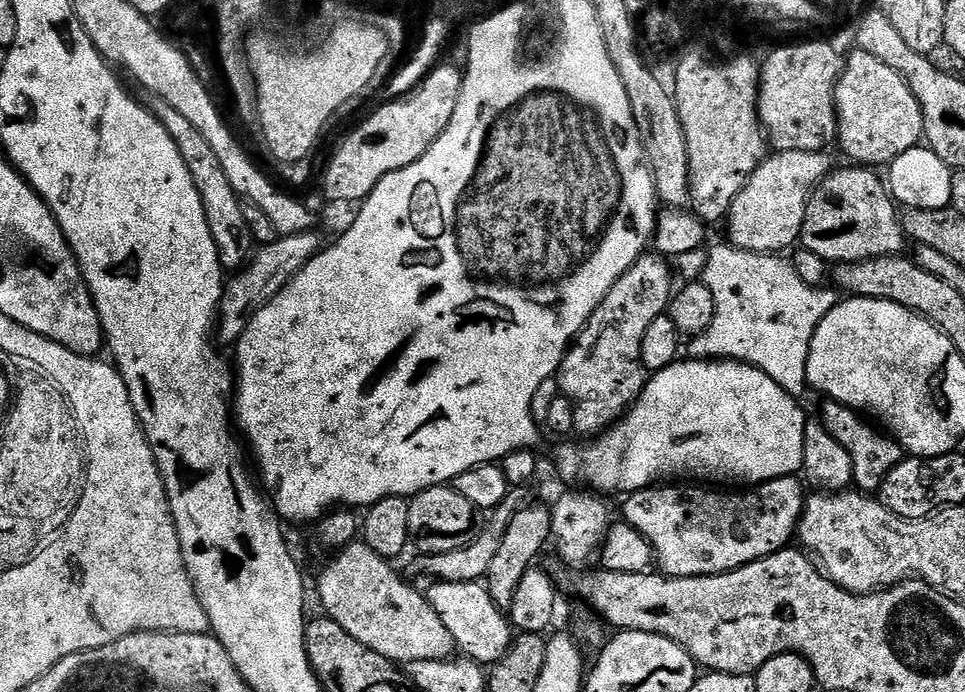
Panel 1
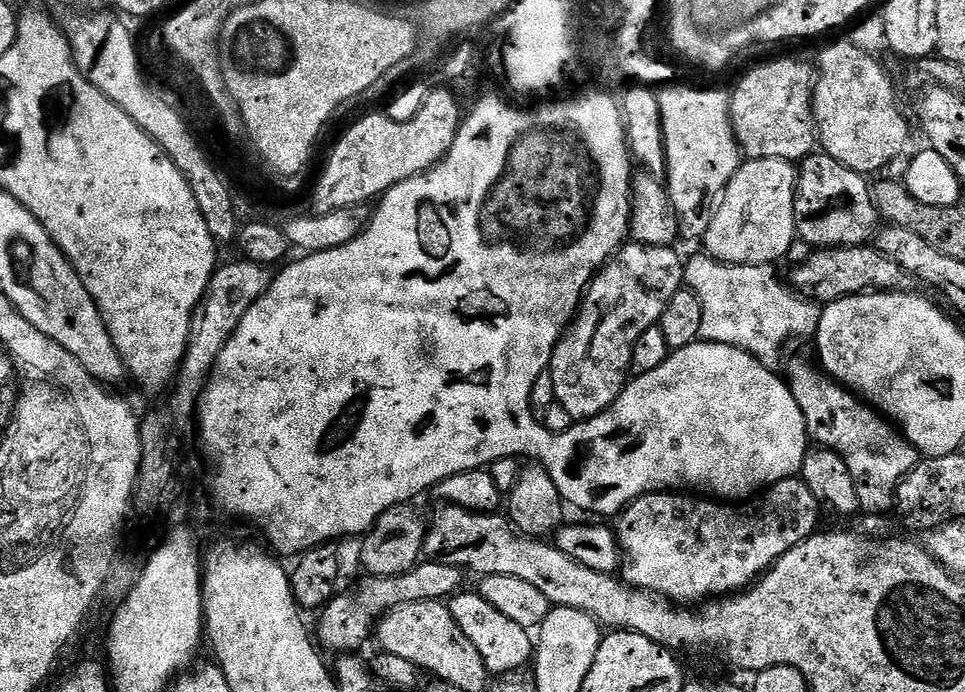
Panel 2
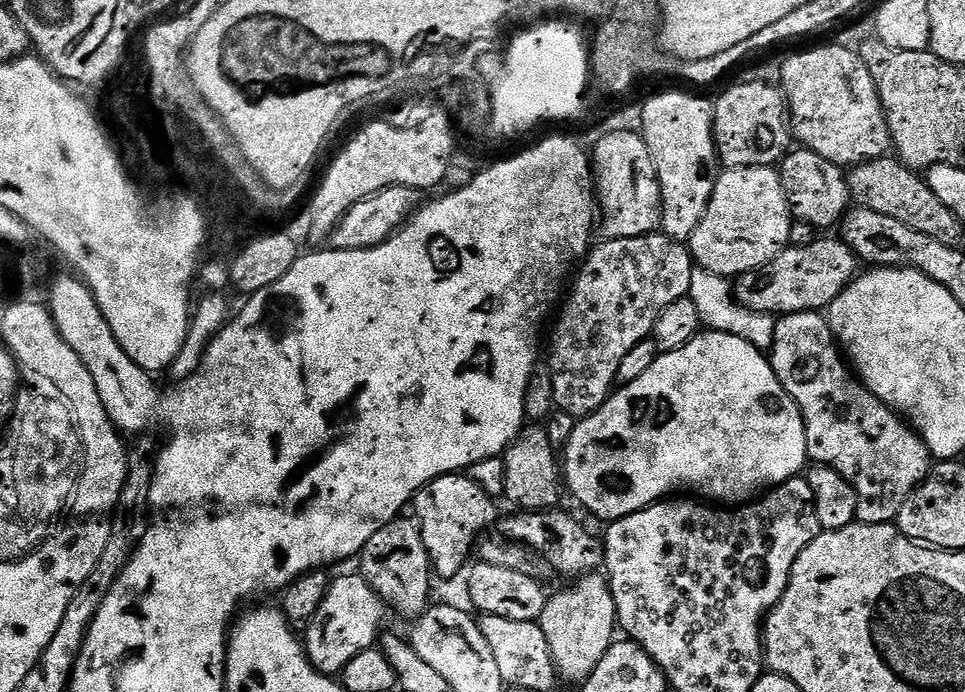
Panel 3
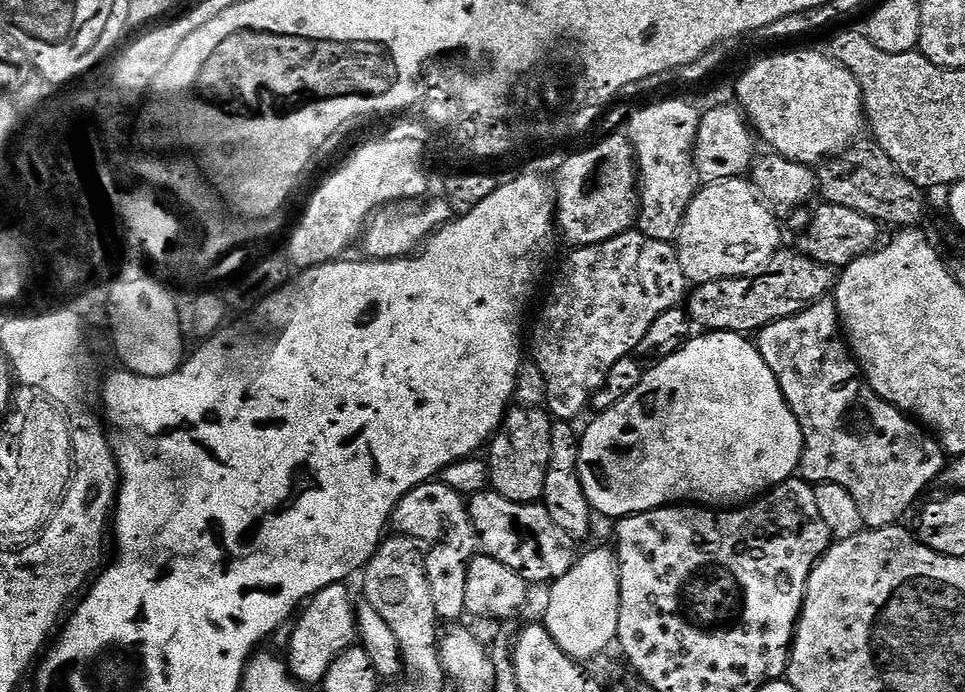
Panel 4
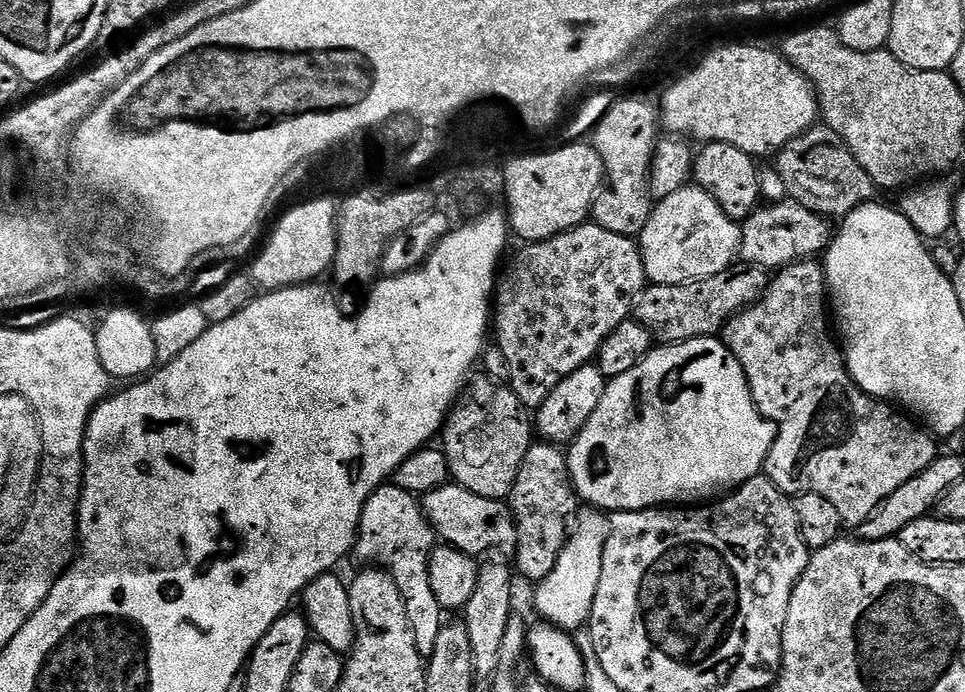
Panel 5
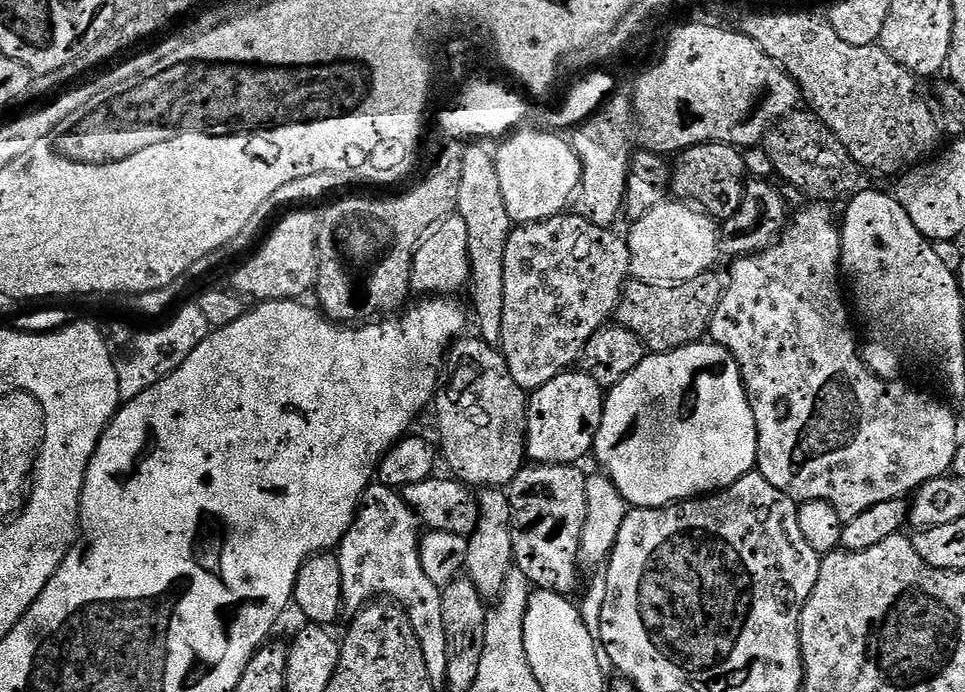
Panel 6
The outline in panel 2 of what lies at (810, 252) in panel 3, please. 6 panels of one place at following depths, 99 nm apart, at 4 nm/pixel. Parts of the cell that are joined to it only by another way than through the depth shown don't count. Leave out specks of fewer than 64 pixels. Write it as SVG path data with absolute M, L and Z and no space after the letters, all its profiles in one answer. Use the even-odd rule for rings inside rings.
M855 244L849 248L822 248L791 269L790 284L800 296L821 306L833 304L847 296L863 296L866 292L907 292L913 287L912 275L894 258L886 258L874 246Z

